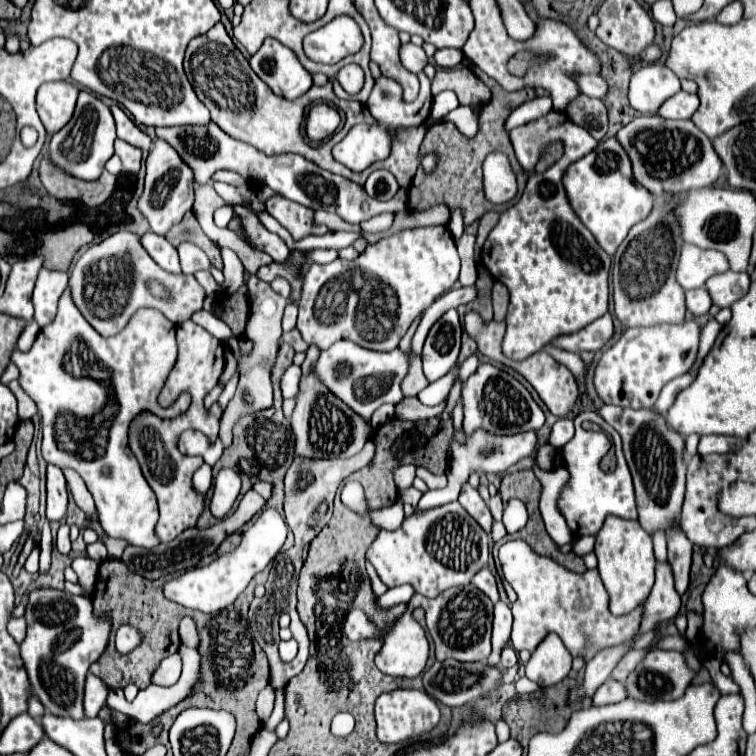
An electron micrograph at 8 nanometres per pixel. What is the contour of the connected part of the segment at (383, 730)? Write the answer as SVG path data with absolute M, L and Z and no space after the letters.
M393 690L379 696L375 704L377 738L381 744L407 744L427 736L439 724L437 702L423 690Z

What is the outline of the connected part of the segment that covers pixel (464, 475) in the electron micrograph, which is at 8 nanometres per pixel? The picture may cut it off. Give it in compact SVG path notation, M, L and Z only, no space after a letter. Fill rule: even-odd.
M475 432L475 436L467 436L467 444L461 446L453 440L451 448L449 448L449 456L447 456L447 478L449 484L441 490L429 490L423 494L421 502L419 502L419 512L425 512L429 508L435 506L443 506L451 500L457 500L461 484L469 478L469 474L473 470L477 472L503 472L509 466L517 464L521 458L529 458L535 456L535 448L537 448L537 434L535 432L523 432L523 434L513 434L513 436L487 436L485 432Z

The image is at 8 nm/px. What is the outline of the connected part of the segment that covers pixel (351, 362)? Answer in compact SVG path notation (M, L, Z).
M341 340L321 352L315 370L319 372L323 384L327 384L331 392L339 394L339 398L347 402L347 406L351 406L363 418L371 418L371 414L379 406L397 404L403 400L399 384L407 374L407 356L403 356L399 348L395 352L371 352L357 346L355 342Z

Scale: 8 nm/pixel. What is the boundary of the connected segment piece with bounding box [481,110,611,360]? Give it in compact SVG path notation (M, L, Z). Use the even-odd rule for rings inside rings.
M555 110L549 116L511 130L509 136L515 152L519 156L523 154L523 158L517 156L517 160L529 178L521 200L507 208L491 230L481 258L511 294L503 354L511 360L525 360L539 352L545 342L563 334L579 332L607 312L611 256L601 250L595 236L583 226L571 208L563 186L563 174L567 168L593 152L599 142L595 142L585 128L571 124L565 114ZM553 142L565 146L563 156L545 172L535 172L543 150Z

